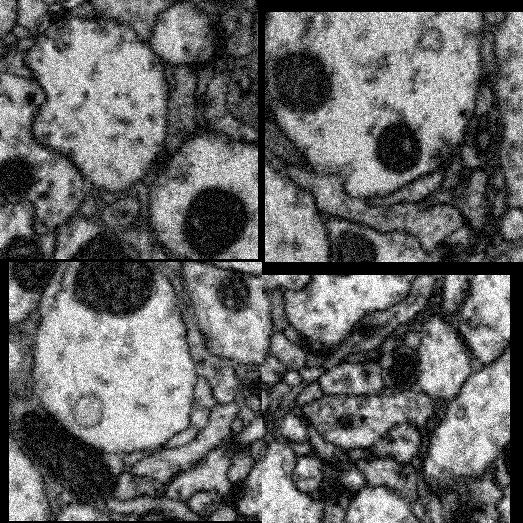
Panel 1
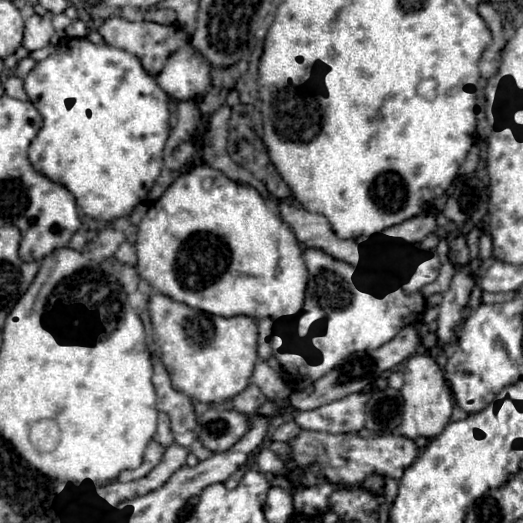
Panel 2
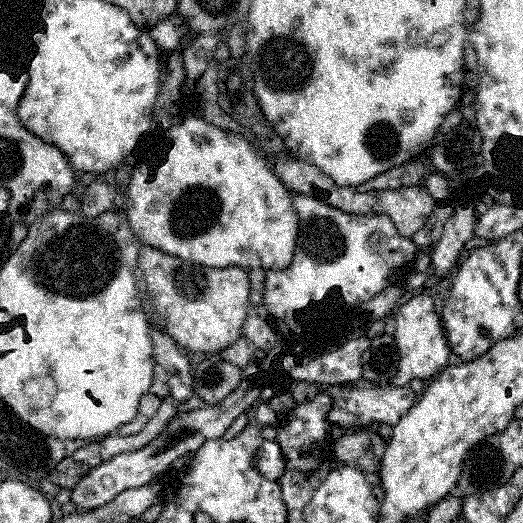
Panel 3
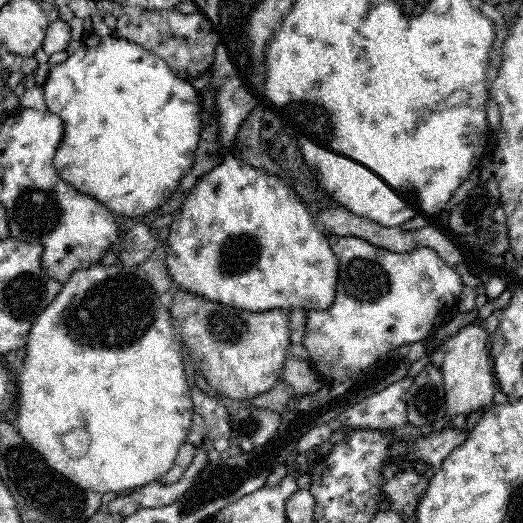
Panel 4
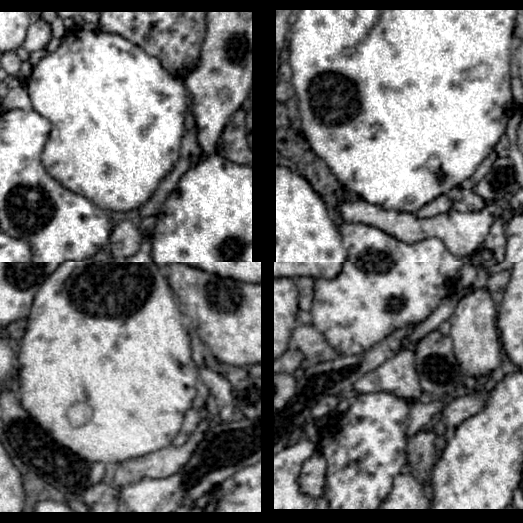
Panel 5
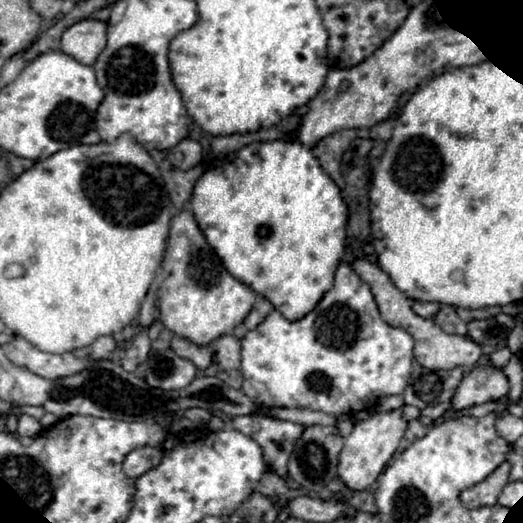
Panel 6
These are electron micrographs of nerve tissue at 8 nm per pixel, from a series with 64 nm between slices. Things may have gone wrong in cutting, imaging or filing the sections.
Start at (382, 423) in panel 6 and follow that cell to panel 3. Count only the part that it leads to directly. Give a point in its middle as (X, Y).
(424, 348)

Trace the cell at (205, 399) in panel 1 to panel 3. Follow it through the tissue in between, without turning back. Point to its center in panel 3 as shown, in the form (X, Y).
(160, 382)

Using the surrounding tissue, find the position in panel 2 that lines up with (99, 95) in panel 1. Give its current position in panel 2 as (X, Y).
(99, 126)

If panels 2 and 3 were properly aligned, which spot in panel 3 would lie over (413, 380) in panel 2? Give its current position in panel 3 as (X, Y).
(408, 330)

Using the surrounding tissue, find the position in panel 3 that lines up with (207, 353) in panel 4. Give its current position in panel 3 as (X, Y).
(168, 304)

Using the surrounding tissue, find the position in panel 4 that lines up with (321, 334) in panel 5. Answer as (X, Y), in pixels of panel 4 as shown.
(310, 363)

